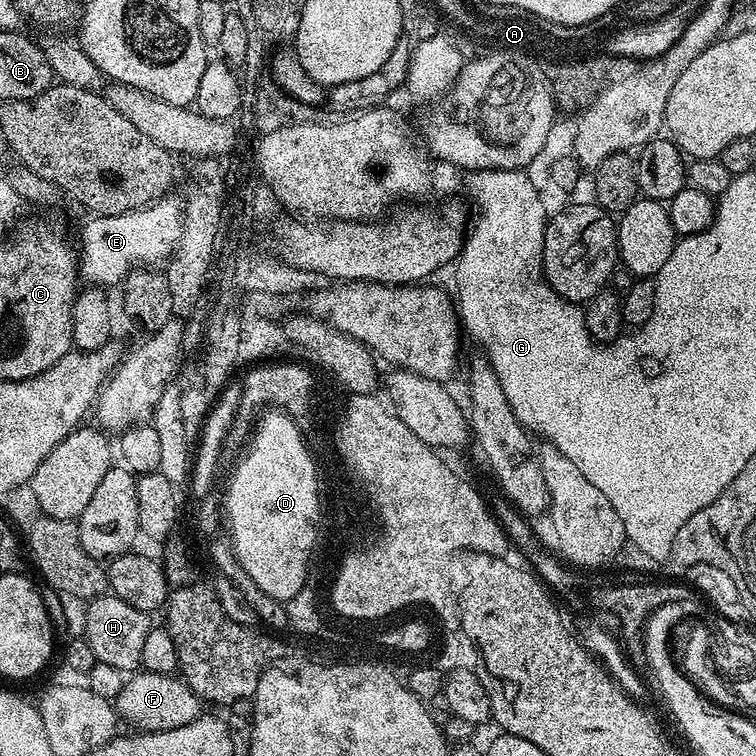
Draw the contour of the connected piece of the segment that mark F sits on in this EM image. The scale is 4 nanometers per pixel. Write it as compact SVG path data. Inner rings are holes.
M140 670L135 674L129 675L125 680L128 681L125 682L124 689L117 694L116 698L114 697L115 709L121 721L126 722L126 720L129 720L134 727L141 728L144 731L141 733L169 732L178 726L186 726L190 722L194 722L202 714L200 697L190 690L190 686L184 683L179 675L167 676L166 674L154 674L153 672Z

